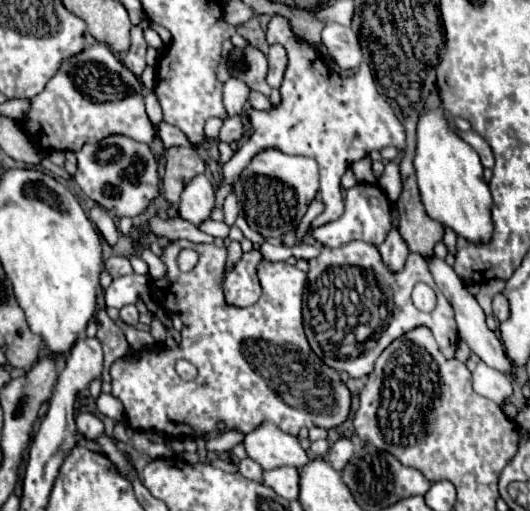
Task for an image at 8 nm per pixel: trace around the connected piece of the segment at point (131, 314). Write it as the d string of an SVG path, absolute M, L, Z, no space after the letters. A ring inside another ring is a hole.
M127 304L127 306L123 306L123 308L121 308L121 318L123 318L125 324L129 324L129 326L137 326L137 324L139 324L139 312L137 312L135 304Z

